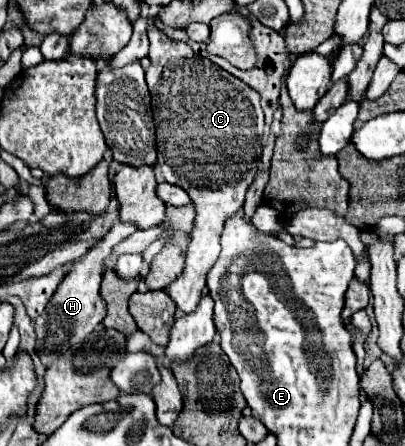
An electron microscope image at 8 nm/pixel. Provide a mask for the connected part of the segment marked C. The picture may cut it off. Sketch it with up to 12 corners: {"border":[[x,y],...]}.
{"border":[[148,23],[158,167],[196,217],[196,309],[260,169],[260,95]]}

